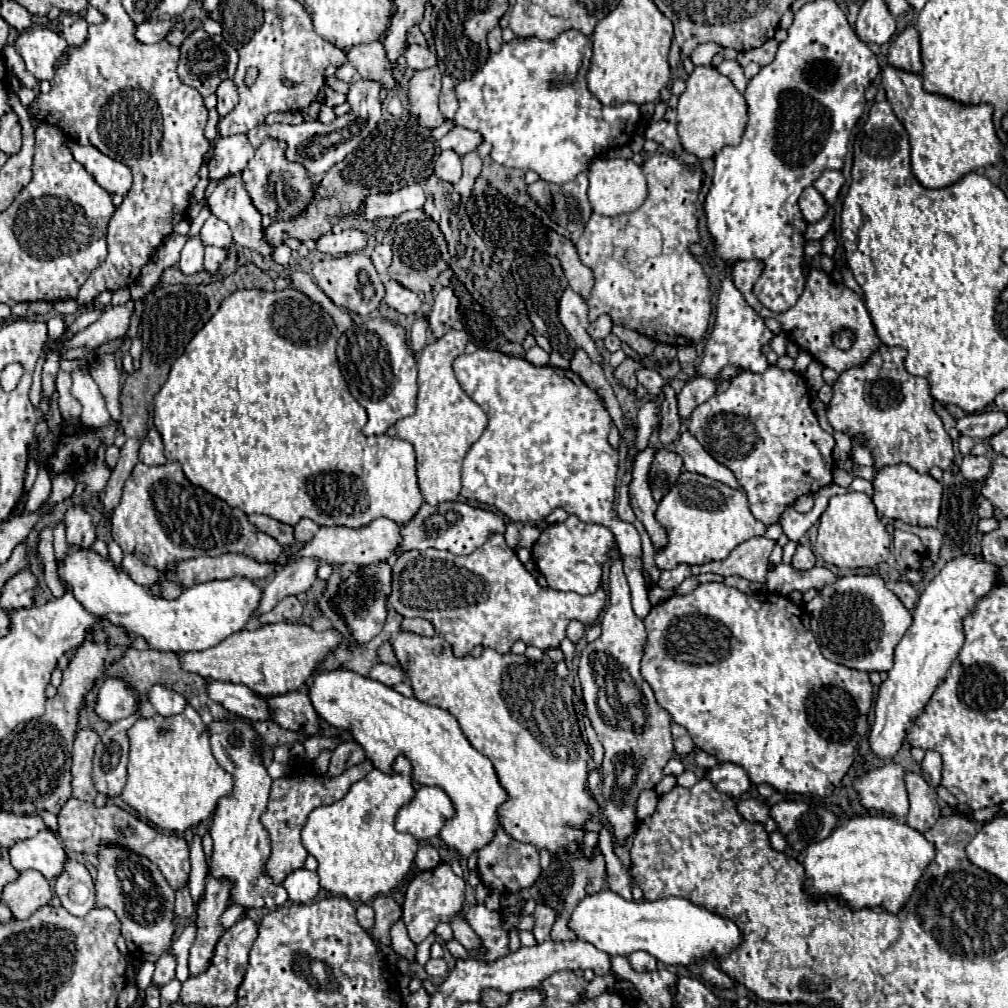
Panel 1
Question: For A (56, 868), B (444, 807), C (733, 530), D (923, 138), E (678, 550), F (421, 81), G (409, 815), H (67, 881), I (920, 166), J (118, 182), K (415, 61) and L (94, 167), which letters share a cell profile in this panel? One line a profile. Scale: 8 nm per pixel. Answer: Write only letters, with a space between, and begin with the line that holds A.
A
B G
C E
D I
F
H
J L
K

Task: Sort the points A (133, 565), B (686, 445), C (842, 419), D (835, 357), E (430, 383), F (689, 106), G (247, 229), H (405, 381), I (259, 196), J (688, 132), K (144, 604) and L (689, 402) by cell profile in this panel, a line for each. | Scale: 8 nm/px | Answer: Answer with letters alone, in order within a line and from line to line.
A
B
C
D
E
F J
G
H
I
K
L

